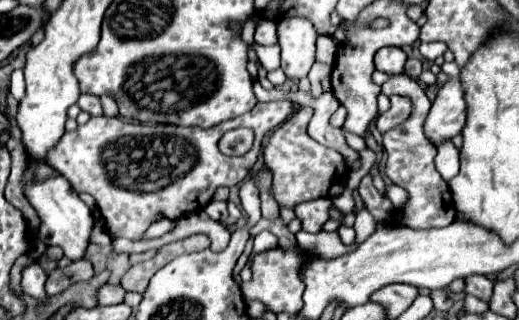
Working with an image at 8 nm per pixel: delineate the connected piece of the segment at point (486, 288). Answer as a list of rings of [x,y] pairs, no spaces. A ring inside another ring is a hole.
[[[475,274],[475,276],[465,278],[465,290],[467,290],[467,294],[473,294],[473,296],[477,296],[483,302],[491,302],[493,282],[487,276]]]

